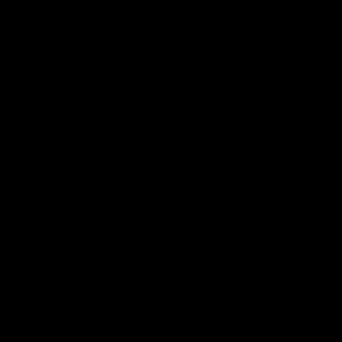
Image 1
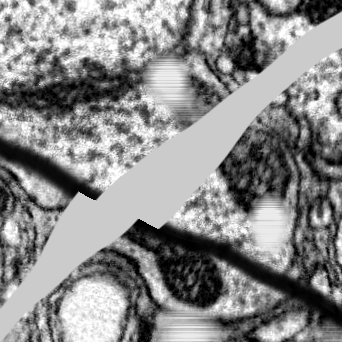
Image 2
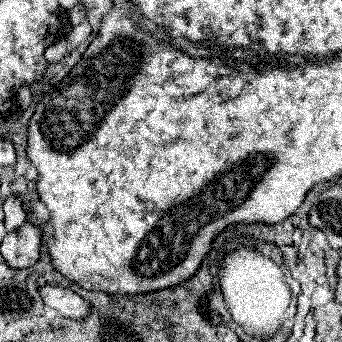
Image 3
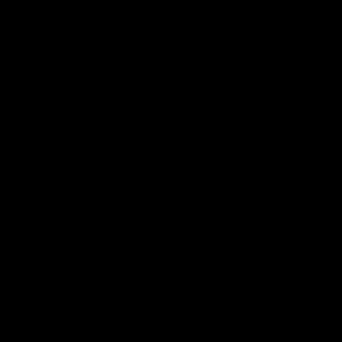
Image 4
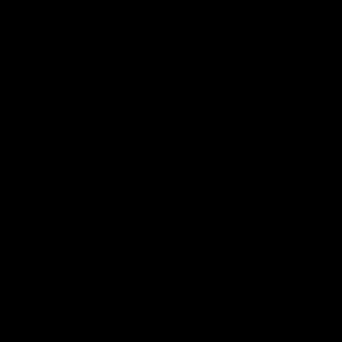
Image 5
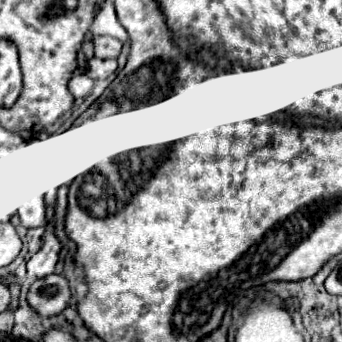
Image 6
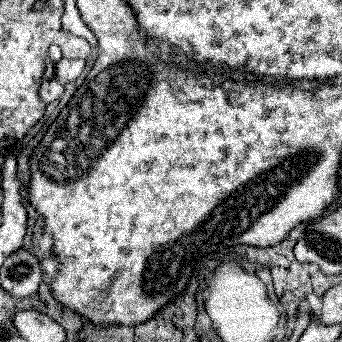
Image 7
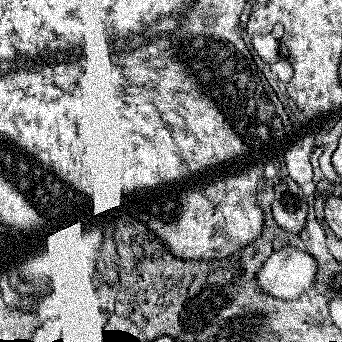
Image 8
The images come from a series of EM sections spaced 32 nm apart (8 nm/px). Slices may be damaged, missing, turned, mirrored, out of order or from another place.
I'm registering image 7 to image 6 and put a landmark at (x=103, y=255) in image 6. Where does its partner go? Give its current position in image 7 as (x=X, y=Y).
(x=68, y=226)

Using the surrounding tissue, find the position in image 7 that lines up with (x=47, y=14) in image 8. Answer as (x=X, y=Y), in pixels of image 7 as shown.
(x=257, y=31)

